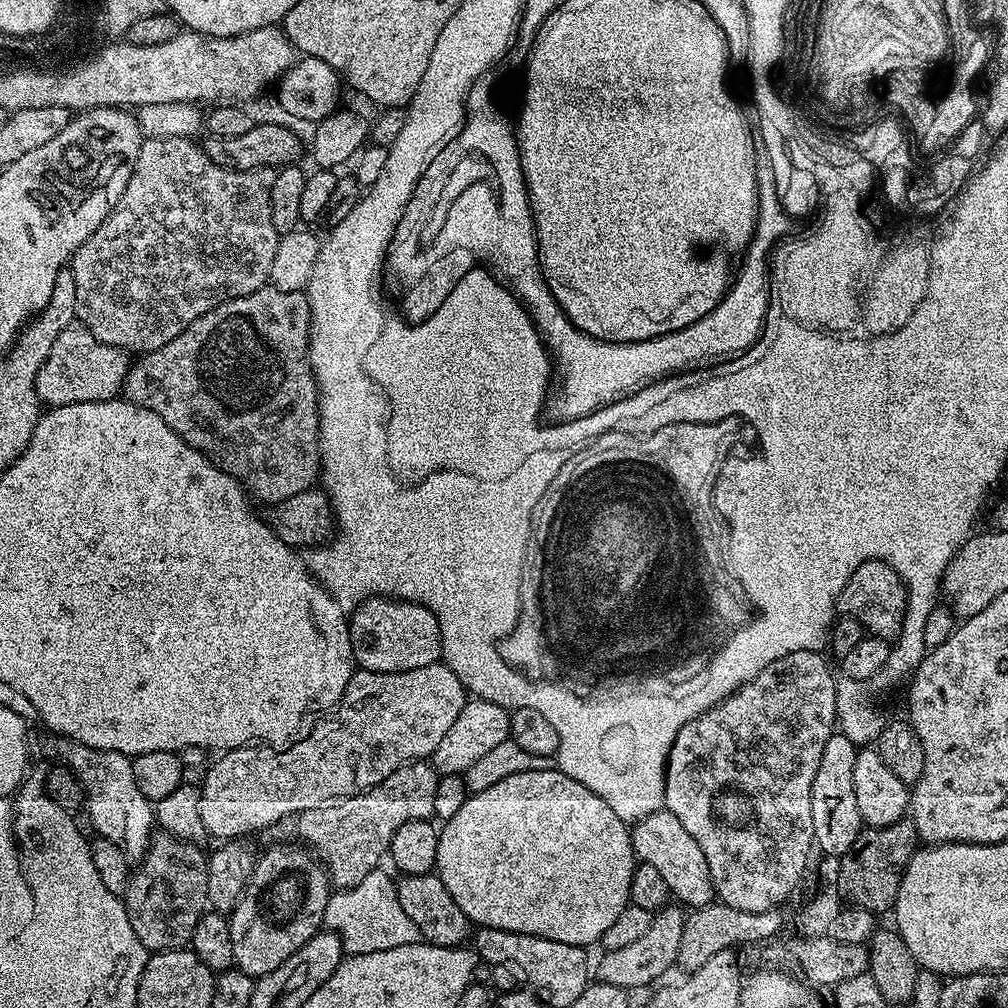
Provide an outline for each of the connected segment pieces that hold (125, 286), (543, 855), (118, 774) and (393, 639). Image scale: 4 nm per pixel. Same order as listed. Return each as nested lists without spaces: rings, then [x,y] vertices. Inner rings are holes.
[[[186,137],[145,139],[122,198],[72,256],[76,320],[106,346],[118,346],[129,354],[153,352],[182,334],[202,314],[228,300],[254,294],[269,283],[270,266],[281,238],[270,222],[270,186],[274,186],[277,169],[237,172],[223,168],[196,142]]]
[[[556,768],[546,770],[530,770],[526,773],[511,774],[508,778],[488,786],[481,792],[473,792],[462,802],[458,812],[449,820],[443,821],[439,829],[438,858],[434,869],[435,875],[440,877],[442,886],[450,890],[454,902],[462,906],[462,910],[468,915],[473,925],[480,928],[497,928],[507,932],[518,934],[530,934],[550,938],[550,942],[566,942],[570,946],[584,948],[588,944],[595,945],[606,934],[606,929],[622,914],[622,910],[628,907],[630,901],[630,878],[637,866],[636,851],[632,849],[632,833],[629,825],[598,794],[586,790],[582,782],[574,782],[566,774],[562,774]]]
[[[74,740],[69,745],[63,745],[61,751],[71,760],[72,769],[84,787],[86,811],[94,822],[95,835],[114,842],[114,846],[118,846],[130,862],[143,860],[154,835],[154,804],[146,798],[146,794],[142,794],[142,790],[138,790],[133,757],[118,750],[91,748]]]
[[[369,596],[349,615],[348,629],[353,663],[370,673],[404,673],[437,663],[441,650],[441,632],[428,607],[396,597]]]

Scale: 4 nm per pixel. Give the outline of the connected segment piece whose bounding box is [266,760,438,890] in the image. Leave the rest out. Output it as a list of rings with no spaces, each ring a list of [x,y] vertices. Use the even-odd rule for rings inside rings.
[[[413,760],[410,764],[398,766],[390,778],[356,796],[345,796],[321,808],[287,816],[267,829],[266,836],[272,842],[299,842],[311,846],[330,877],[331,887],[336,890],[353,888],[366,878],[366,874],[381,867],[380,859],[388,856],[388,847],[394,834],[398,834],[398,826],[411,820],[432,820],[435,817],[437,781],[438,773],[431,763]]]

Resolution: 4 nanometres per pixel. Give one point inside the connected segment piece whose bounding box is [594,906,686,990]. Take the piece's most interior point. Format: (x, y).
(635, 966)

